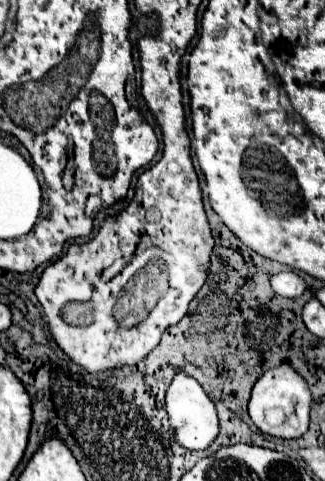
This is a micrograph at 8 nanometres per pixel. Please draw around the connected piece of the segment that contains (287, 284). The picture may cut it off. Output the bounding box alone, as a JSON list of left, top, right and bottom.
[272,270,306,298]

